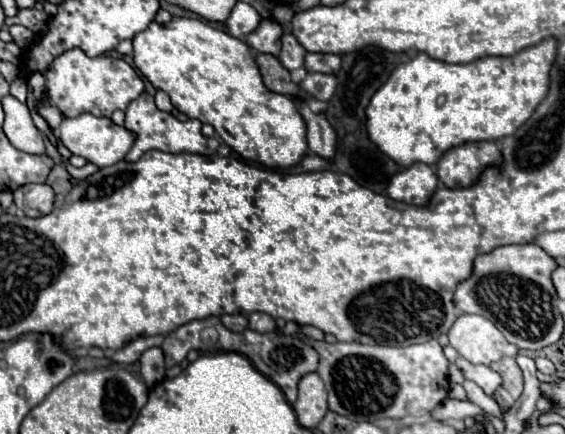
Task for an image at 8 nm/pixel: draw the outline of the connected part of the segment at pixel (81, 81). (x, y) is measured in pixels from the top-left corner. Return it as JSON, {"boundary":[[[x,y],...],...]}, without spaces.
{"boundary":[[[66,50],[64,54],[60,54],[60,58],[52,60],[44,76],[50,102],[68,118],[80,116],[84,112],[110,118],[114,110],[126,110],[128,102],[144,92],[142,78],[126,60],[112,56],[88,58],[84,50]]]}

